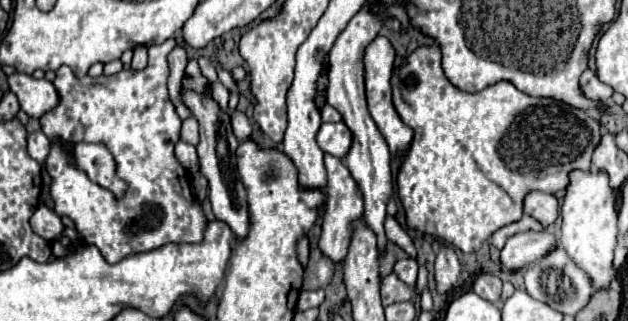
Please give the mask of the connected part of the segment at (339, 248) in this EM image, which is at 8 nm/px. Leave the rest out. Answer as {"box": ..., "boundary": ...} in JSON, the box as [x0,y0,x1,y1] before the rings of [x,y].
{"box":[318,155,364,261],"boundary":[[[324,155],[324,165],[328,171],[328,183],[326,183],[326,193],[328,199],[324,203],[324,217],[322,217],[322,235],[318,241],[320,251],[330,259],[330,261],[344,261],[346,251],[348,251],[348,241],[350,241],[350,223],[358,217],[364,215],[364,201],[358,193],[358,185],[352,179],[348,167],[342,163],[342,159]]]}

